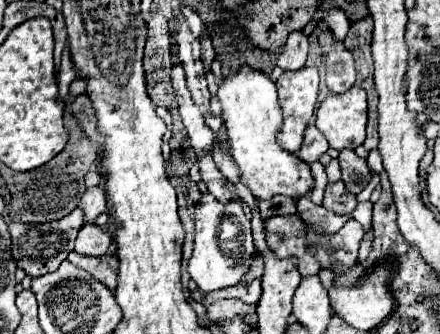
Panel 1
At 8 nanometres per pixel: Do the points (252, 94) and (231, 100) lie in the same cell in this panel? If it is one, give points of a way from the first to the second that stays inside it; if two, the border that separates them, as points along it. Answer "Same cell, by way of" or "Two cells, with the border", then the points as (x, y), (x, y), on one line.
Same cell, by way of (234, 105)

